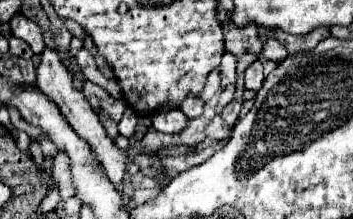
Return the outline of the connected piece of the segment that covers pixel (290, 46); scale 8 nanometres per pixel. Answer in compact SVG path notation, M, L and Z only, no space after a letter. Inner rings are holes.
M317 28L317 30L313 30L313 32L307 34L307 36L293 36L293 34L285 34L283 30L275 30L275 38L277 38L291 54L313 50L321 40L325 40L325 38L329 38L329 36L331 36L329 28Z

